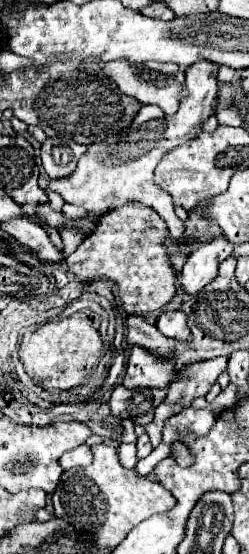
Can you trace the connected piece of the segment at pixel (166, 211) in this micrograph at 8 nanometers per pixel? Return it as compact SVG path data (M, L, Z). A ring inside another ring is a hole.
M194 63L192 67L188 67L184 85L188 97L180 99L180 109L174 115L162 115L160 107L144 105L140 109L140 115L136 115L136 119L130 125L140 129L134 131L128 129L122 131L118 137L108 137L104 141L92 143L88 151L82 155L76 171L68 179L50 181L48 189L58 191L66 203L82 205L86 211L94 213L112 211L130 201L140 201L144 205L154 207L166 221L172 239L180 241L184 234L184 225L174 213L172 197L154 183L154 167L164 155L164 151L196 137L198 131L202 131L206 119L214 115L214 99L218 93L216 73L218 73L216 63Z

